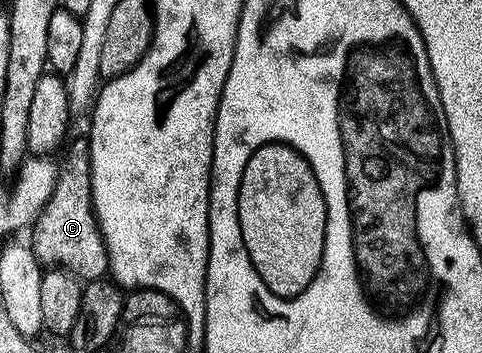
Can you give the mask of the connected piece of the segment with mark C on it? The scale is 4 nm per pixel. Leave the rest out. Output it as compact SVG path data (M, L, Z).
M81 137L69 147L65 160L60 160L57 183L49 199L41 208L40 214L32 224L33 241L31 248L41 265L60 265L68 267L77 274L78 279L88 281L100 279L109 270L109 254L105 239L101 236L101 226L97 224L97 215L93 211L93 198L91 197L91 157L89 156L88 138Z

